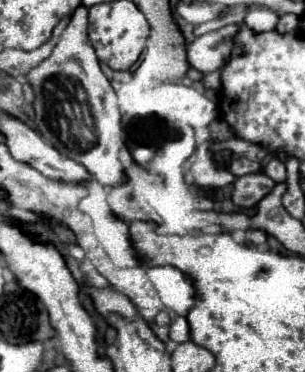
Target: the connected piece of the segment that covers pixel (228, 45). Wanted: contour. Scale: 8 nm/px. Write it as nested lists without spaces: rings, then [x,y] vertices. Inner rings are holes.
[[[226,25],[218,31],[206,33],[198,37],[194,43],[188,45],[186,61],[190,67],[194,67],[200,73],[218,71],[234,51],[234,35],[238,31],[238,25]]]

